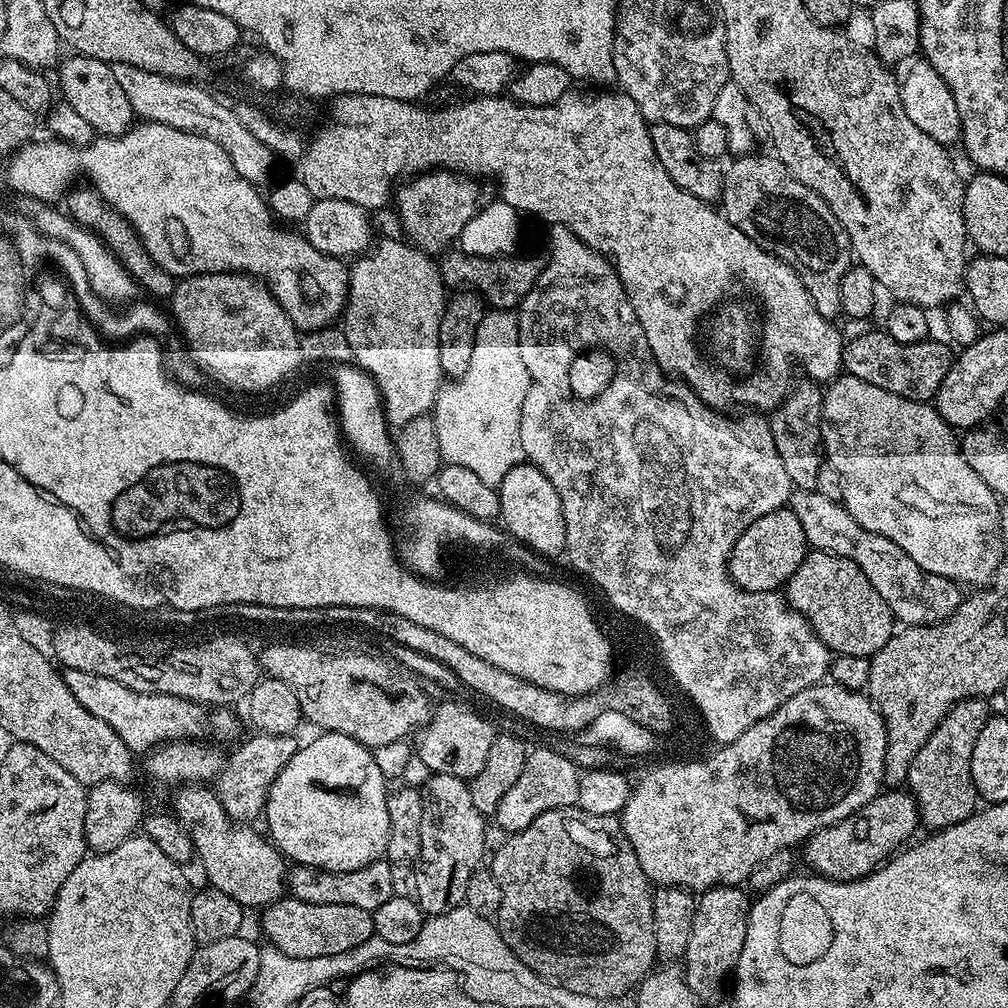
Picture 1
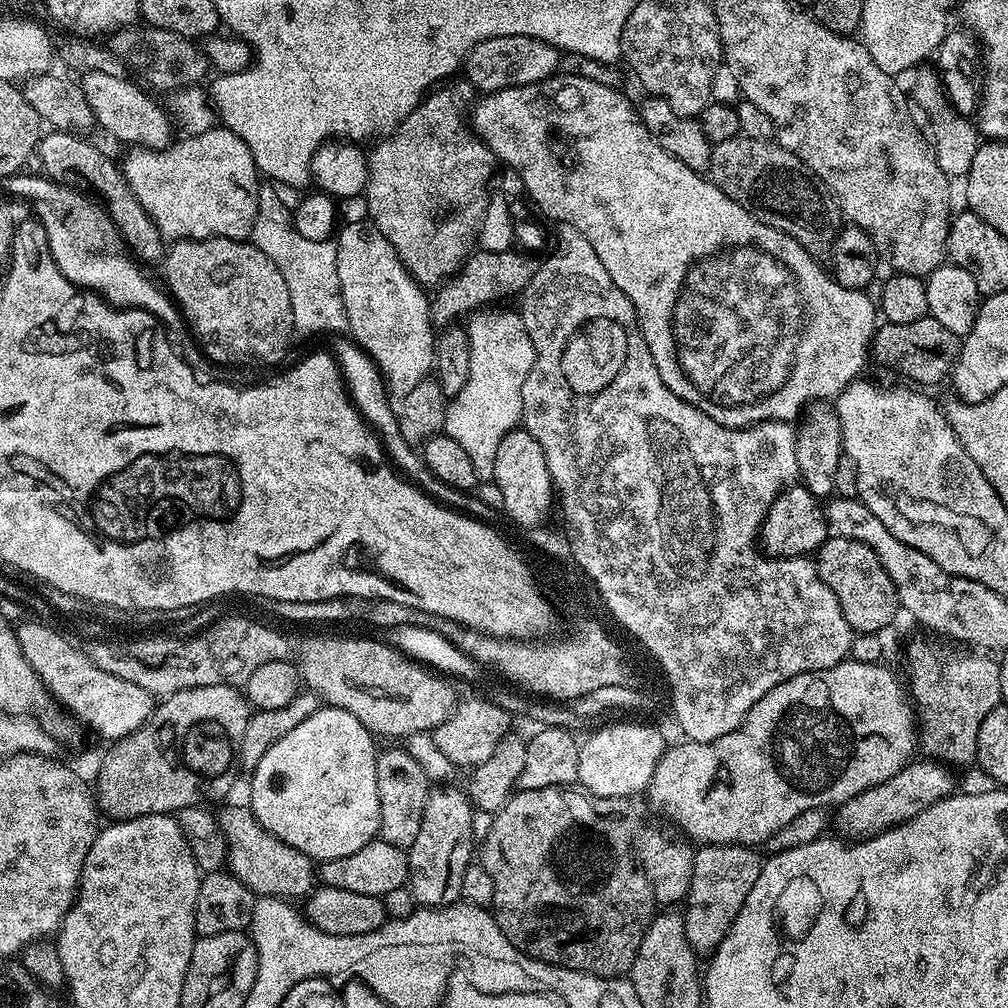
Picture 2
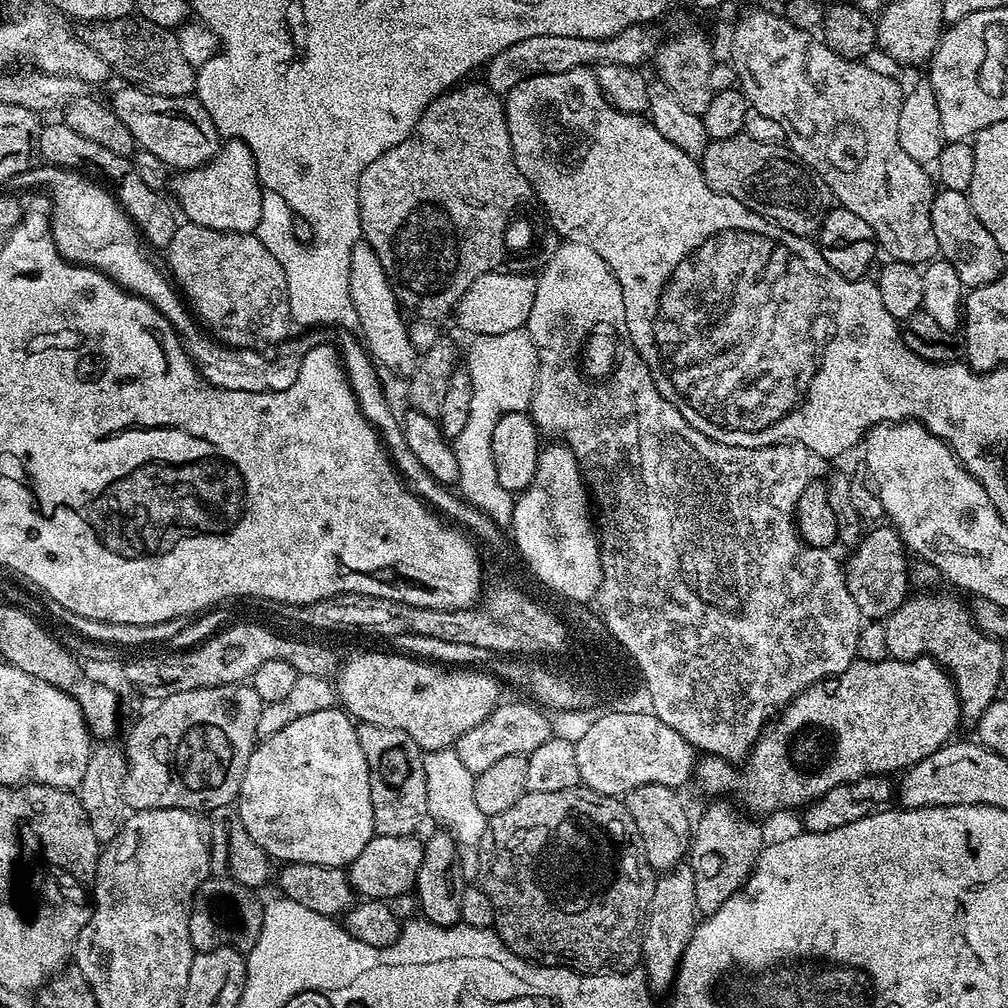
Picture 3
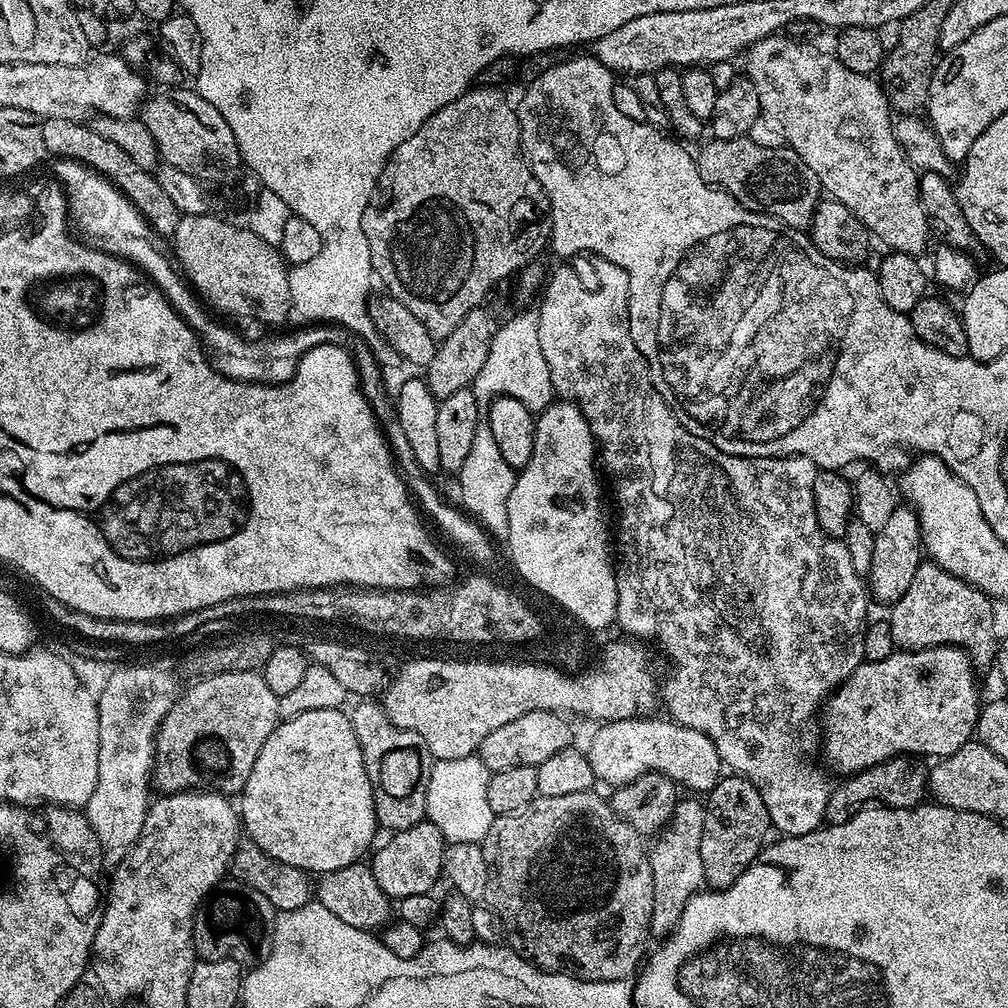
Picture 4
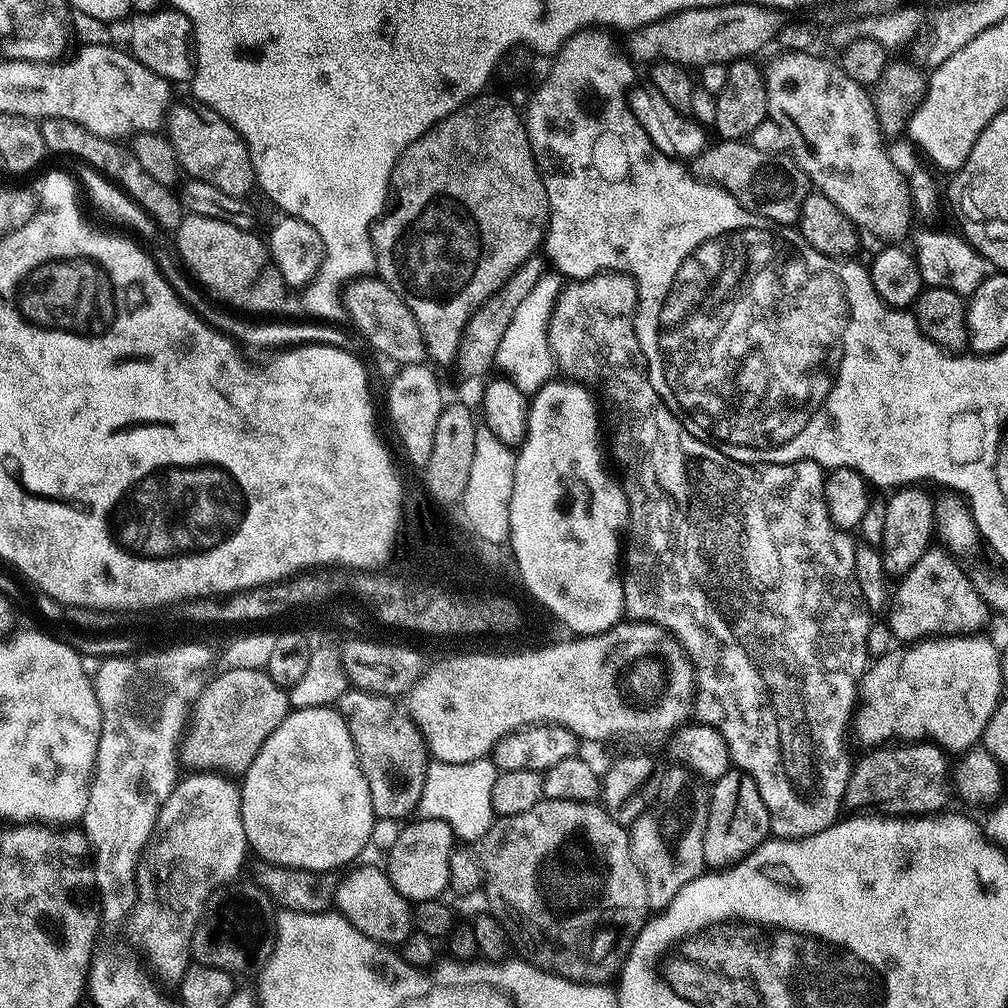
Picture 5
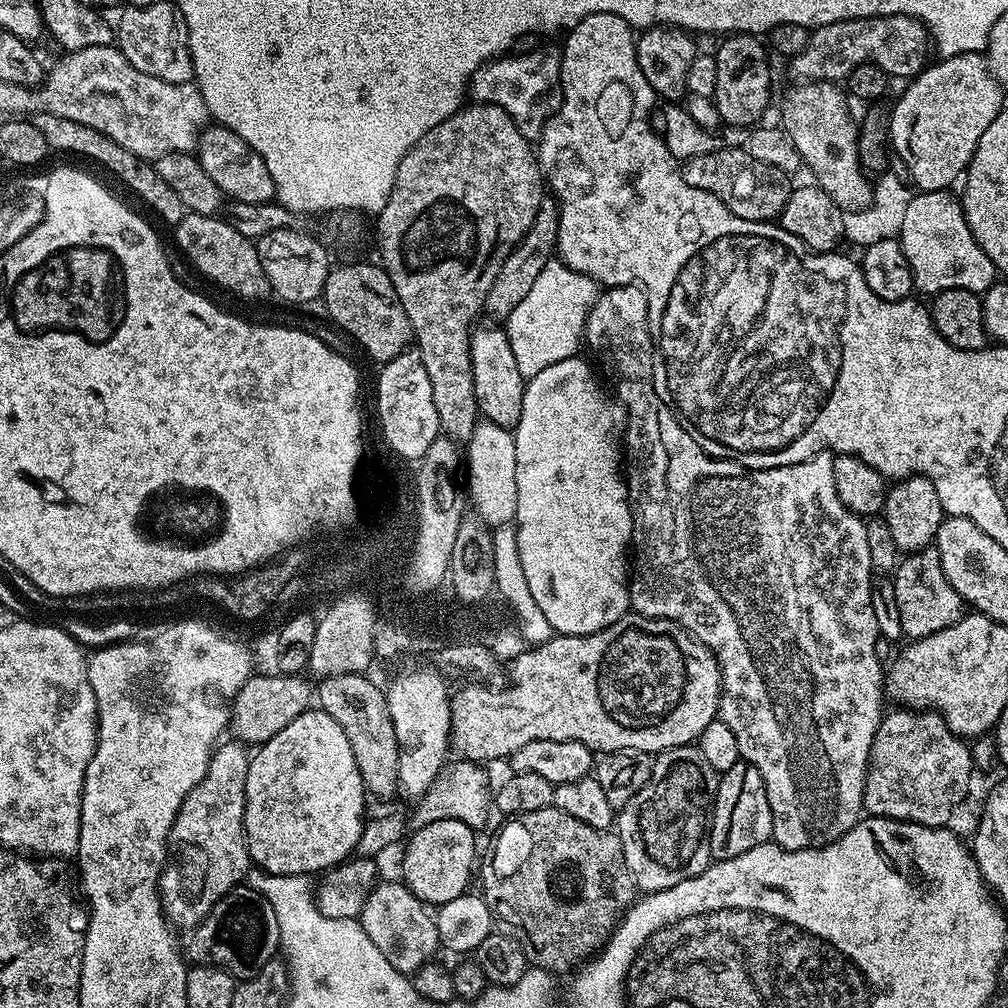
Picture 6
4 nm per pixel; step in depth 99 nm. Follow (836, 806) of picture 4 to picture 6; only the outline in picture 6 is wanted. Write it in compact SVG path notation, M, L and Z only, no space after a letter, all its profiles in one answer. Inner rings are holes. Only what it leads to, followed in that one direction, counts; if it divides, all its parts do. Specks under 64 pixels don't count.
M903 706L897 707L895 709L897 712L891 712L891 710L885 711L880 718L880 725L878 726L878 730L874 734L874 742L872 743L872 749L870 750L870 758L868 759L868 773L866 774L866 782L864 783L864 812L867 813L868 816L885 816L888 820L905 820L906 822L910 822L911 824L921 824L922 826L926 826L927 828L942 828L945 827L949 823L948 819L951 818L952 815L956 812L956 807L959 806L960 803L964 800L964 795L968 792L968 787L972 784L972 772L974 773L974 765L972 763L972 750L971 747L961 737L955 736L950 730L950 726L946 726L946 722L941 718L939 712L934 712L931 710L913 710L910 708L905 708Z

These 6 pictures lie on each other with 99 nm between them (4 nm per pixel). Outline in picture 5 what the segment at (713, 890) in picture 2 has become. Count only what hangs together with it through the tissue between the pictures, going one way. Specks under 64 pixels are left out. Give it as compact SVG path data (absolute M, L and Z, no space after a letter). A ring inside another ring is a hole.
M729 770L721 780L711 785L706 834L702 842L704 863L709 869L730 868L739 860L745 860L759 844L769 839L771 831L766 802L762 802L756 780L750 778L748 772Z

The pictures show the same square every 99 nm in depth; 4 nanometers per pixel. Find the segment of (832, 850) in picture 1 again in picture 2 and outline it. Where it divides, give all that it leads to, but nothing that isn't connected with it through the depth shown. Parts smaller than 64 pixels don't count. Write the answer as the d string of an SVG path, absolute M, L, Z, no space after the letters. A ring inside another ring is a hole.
M920 758L909 762L902 771L894 774L894 778L886 778L886 782L839 805L835 809L836 816L834 812L834 828L844 838L867 838L877 836L888 828L895 828L898 824L907 824L915 816L922 814L922 810L934 806L939 800L944 800L957 791L956 780L952 775L954 772L951 767L935 760Z

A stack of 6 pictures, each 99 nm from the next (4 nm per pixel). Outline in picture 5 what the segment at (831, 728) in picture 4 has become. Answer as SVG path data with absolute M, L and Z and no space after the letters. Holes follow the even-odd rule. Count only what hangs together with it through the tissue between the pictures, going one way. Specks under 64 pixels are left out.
M940 634L935 638L925 638L909 643L907 646L896 646L893 652L880 656L869 663L868 669L864 672L862 681L862 699L854 713L854 732L860 735L864 746L884 746L889 742L898 739L902 742L920 742L927 738L935 744L940 745L949 754L963 754L979 745L984 738L986 722L990 722L990 714L1000 704L1002 693L1005 691L1005 684L1002 682L1002 666L1000 665L1000 648L992 640L987 640L984 634Z

